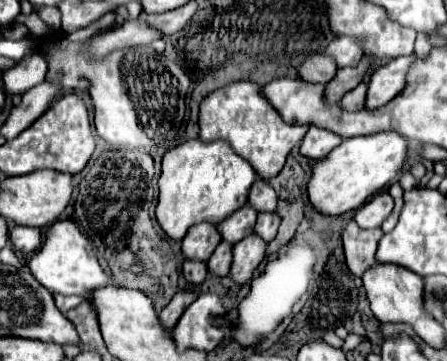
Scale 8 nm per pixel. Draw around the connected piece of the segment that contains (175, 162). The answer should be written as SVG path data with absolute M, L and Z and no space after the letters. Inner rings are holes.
M200 139L186 141L170 151L164 153L162 157L162 175L158 179L158 207L156 207L156 219L160 227L166 231L168 237L172 239L182 239L188 231L188 227L210 221L210 223L220 223L224 217L234 213L234 209L240 209L248 201L248 191L250 185L256 181L256 171L254 167L240 155L234 153L230 143L226 141L212 141L204 143Z

